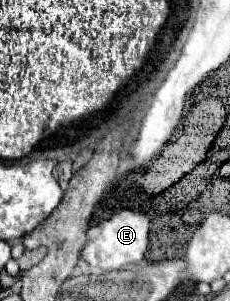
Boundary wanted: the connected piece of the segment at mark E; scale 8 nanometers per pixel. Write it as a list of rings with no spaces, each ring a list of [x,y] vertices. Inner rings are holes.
[[[123,209],[101,224],[101,234],[83,248],[81,258],[87,260],[91,266],[101,268],[101,270],[119,270],[121,266],[135,264],[147,252],[149,232],[150,221],[144,213]]]

